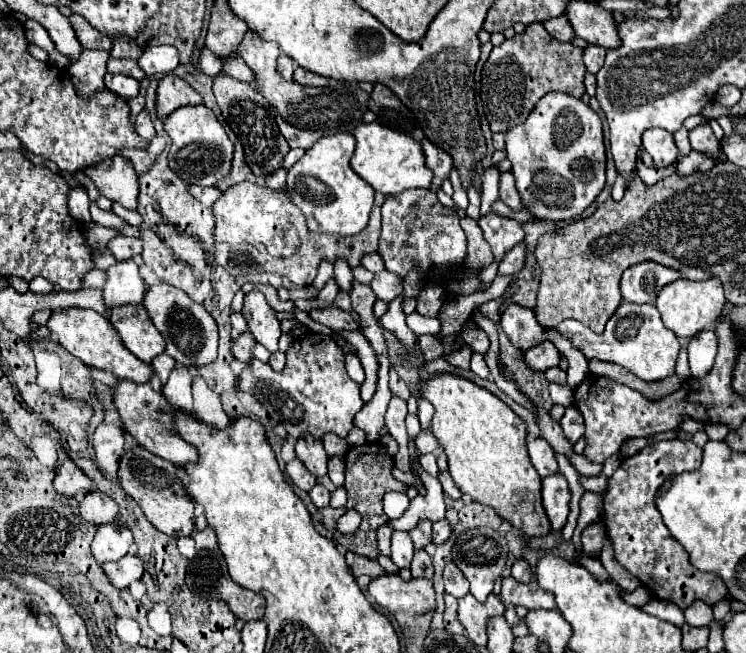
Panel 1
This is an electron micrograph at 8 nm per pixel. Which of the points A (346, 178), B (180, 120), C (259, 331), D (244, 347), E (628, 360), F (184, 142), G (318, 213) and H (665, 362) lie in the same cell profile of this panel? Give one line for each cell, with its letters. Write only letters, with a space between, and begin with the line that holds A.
A G
B F
C
D
E H

